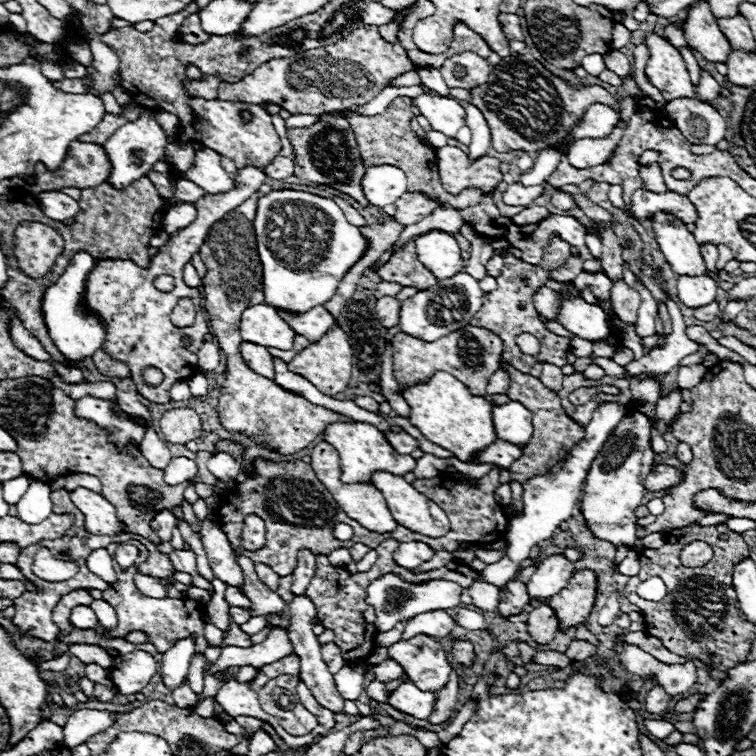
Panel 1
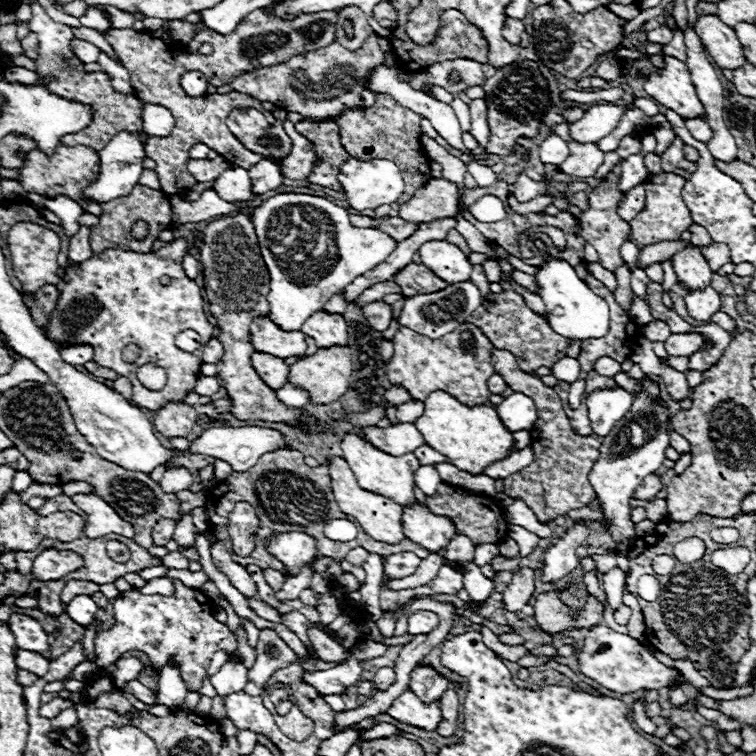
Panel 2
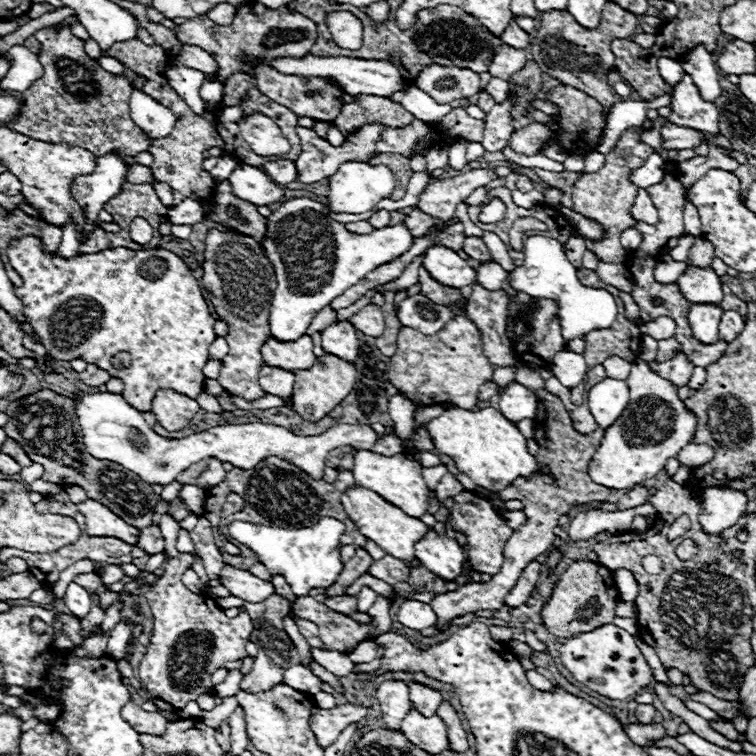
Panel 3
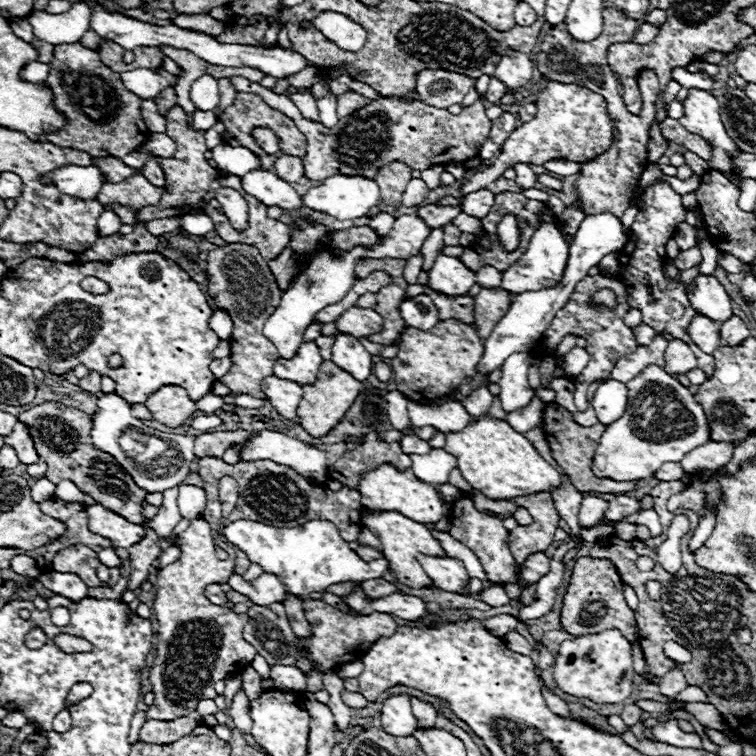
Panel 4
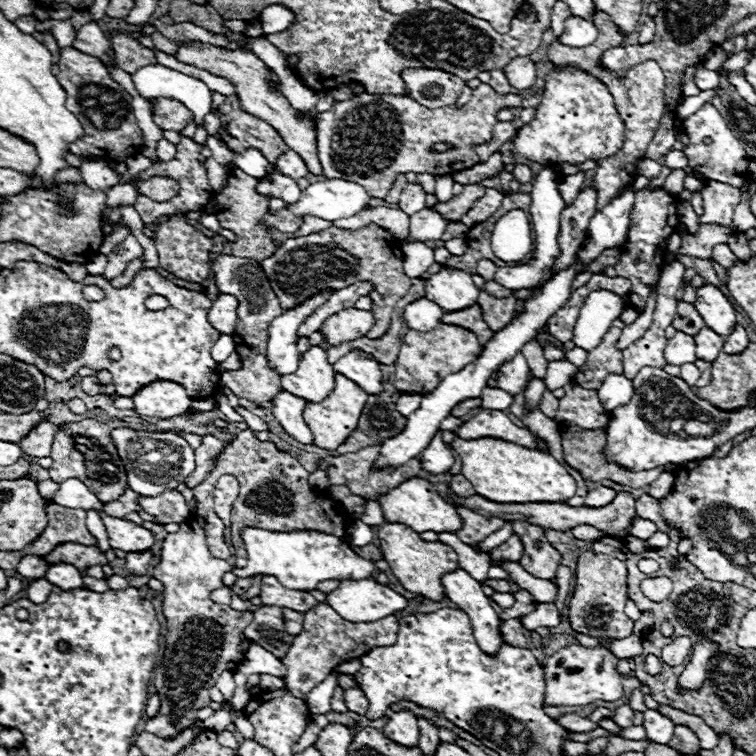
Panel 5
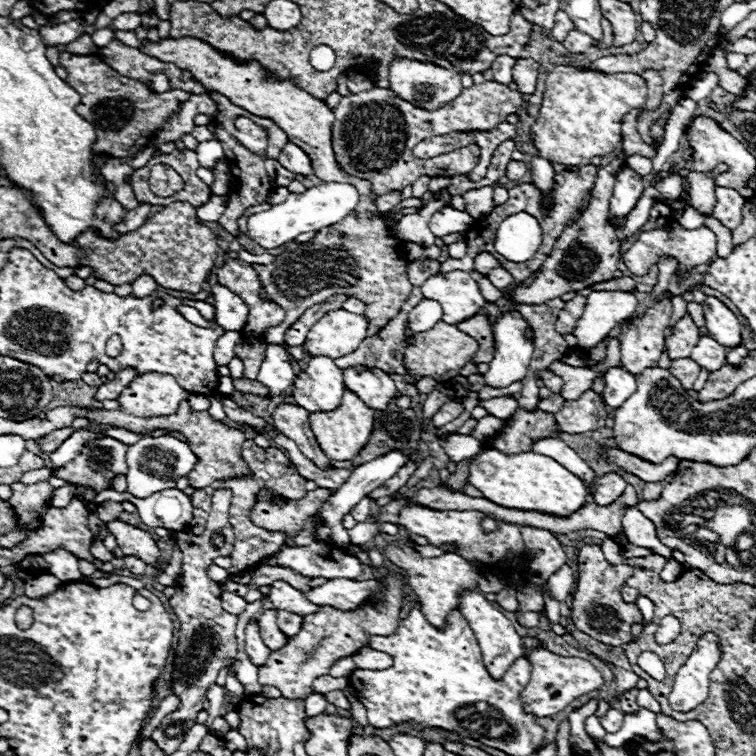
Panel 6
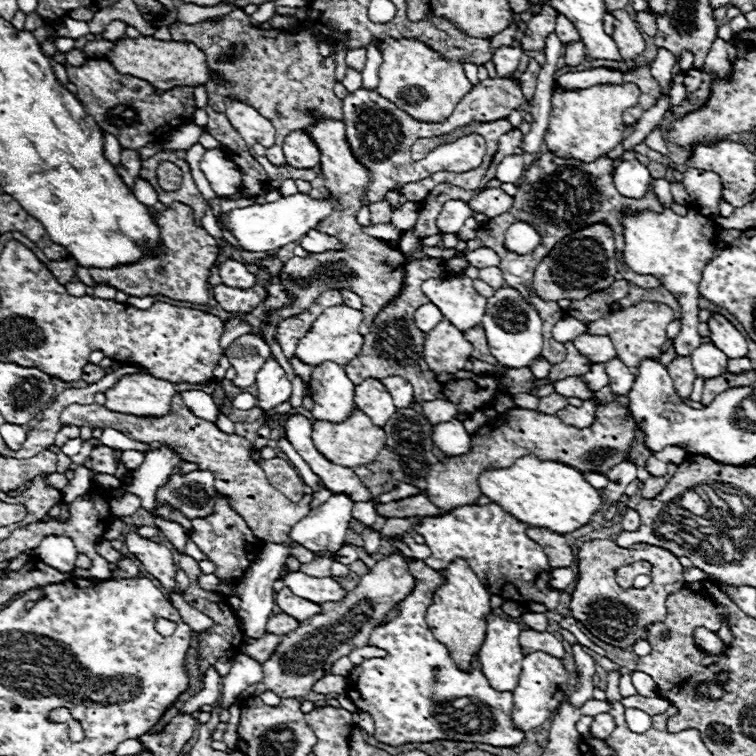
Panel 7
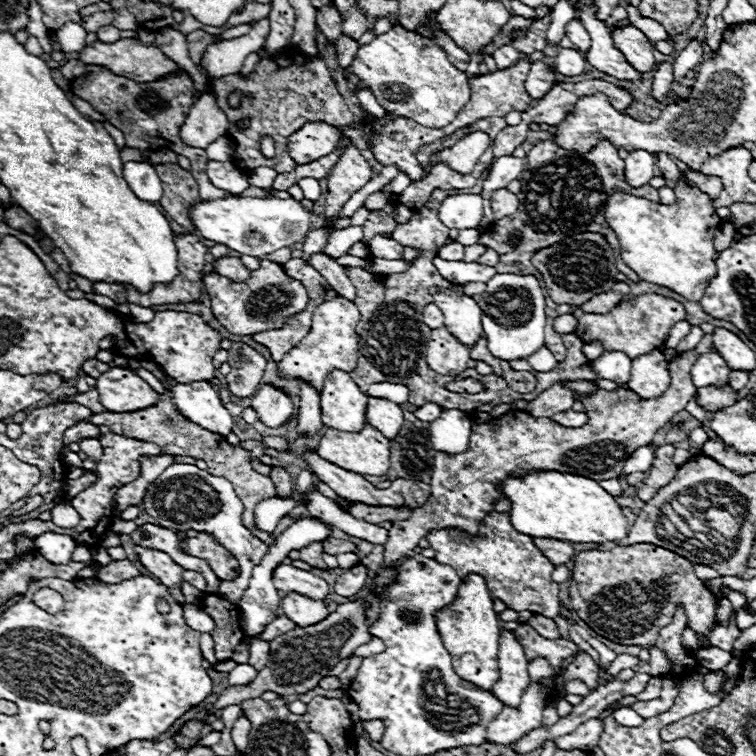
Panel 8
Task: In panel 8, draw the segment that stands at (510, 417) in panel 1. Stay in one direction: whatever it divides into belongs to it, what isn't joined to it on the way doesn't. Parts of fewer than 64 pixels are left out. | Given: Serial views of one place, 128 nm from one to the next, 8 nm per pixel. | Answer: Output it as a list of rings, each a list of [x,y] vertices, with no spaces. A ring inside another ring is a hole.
[[[496,274],[486,284],[488,300],[476,296],[480,302],[482,314],[482,328],[488,340],[488,350],[500,360],[518,360],[530,358],[536,350],[544,346],[544,326],[546,326],[546,312],[544,312],[544,294],[540,288],[538,278],[534,276],[518,276],[518,274]]]

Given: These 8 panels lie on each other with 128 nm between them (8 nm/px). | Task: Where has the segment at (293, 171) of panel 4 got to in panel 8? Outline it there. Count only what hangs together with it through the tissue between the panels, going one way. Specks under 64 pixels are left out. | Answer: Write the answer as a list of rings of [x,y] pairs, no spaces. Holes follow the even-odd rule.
[[[308,122],[300,130],[288,136],[288,154],[294,158],[296,164],[310,164],[320,156],[328,156],[338,146],[338,142],[340,142],[340,132],[334,130],[334,126],[326,122]]]

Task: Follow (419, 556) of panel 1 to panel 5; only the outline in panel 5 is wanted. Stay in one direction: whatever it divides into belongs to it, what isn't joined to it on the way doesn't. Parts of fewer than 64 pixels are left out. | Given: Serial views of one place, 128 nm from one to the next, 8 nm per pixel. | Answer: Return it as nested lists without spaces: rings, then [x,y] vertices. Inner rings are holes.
[[[242,528],[240,538],[248,552],[248,566],[232,569],[236,576],[272,574],[290,590],[316,590],[324,580],[362,580],[372,578],[376,564],[358,556],[344,538],[324,532],[270,532],[262,528]]]

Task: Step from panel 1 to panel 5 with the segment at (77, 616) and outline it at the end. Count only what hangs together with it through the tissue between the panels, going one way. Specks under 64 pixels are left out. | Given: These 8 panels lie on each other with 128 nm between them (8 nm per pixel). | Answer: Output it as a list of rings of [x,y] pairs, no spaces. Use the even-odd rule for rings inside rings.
[[[52,564],[44,576],[52,586],[60,588],[60,590],[78,590],[78,588],[84,588],[84,582],[82,582],[82,574],[78,568],[70,566],[70,564]]]

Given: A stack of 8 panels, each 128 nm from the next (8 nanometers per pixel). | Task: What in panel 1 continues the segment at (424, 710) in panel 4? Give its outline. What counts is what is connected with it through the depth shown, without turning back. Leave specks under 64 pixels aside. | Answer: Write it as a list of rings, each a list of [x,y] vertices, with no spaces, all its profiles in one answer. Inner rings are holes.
[[[418,634],[410,640],[392,644],[388,654],[404,666],[408,678],[420,690],[440,690],[452,672],[442,644],[426,634]]]

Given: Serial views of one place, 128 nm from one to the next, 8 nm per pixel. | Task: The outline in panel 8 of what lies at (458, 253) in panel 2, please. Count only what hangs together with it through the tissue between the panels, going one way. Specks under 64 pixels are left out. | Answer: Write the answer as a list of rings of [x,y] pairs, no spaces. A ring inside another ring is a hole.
[[[454,284],[448,290],[436,290],[436,286],[430,290],[434,296],[434,304],[440,306],[446,328],[466,346],[472,346],[480,336],[484,336],[480,318],[482,310],[478,302],[472,296],[466,296],[462,284]]]

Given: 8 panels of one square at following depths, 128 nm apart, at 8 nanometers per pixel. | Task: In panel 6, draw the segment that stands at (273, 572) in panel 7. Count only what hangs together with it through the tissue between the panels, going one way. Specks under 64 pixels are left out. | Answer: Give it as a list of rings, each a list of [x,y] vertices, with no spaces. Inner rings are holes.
[[[254,620],[246,626],[246,654],[248,654],[250,662],[256,666],[264,666],[264,662],[272,654],[268,650],[268,646],[262,642],[262,638],[258,634],[258,624]]]

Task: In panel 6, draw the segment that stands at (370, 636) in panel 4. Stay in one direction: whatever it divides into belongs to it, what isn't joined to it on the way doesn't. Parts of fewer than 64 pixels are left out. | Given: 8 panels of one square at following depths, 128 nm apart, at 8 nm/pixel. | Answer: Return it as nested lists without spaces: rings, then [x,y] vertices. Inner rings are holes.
[[[384,576],[380,578],[386,586],[386,602],[382,606],[362,606],[354,612],[334,610],[332,606],[320,606],[316,614],[304,616],[300,634],[288,638],[288,644],[272,652],[266,666],[258,670],[258,682],[280,688],[284,698],[304,700],[312,694],[312,682],[318,676],[328,674],[330,666],[344,656],[356,654],[368,644],[370,636],[388,636],[398,630],[400,622],[400,598],[402,598],[402,578]]]

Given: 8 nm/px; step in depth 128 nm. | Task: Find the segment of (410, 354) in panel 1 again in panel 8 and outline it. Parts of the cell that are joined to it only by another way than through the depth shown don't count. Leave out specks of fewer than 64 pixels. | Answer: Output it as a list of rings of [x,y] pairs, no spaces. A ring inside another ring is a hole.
[[[440,326],[432,330],[428,338],[428,350],[426,350],[426,362],[428,366],[438,372],[438,374],[448,374],[456,376],[464,372],[468,366],[466,362],[470,360],[468,346],[458,342],[446,326]]]

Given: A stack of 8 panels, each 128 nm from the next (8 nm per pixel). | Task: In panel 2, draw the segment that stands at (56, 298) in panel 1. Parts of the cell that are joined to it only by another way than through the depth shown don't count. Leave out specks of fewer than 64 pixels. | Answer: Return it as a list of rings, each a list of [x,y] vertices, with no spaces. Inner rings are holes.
[[[80,226],[78,234],[74,234],[72,240],[70,240],[70,262],[72,264],[82,264],[82,262],[86,262],[92,256],[94,256],[94,252],[90,250],[88,228]],[[56,344],[56,348],[60,350],[60,356],[64,358],[64,362],[68,362],[72,366],[84,366],[86,362],[90,362],[94,358],[92,346],[60,346],[60,344]]]

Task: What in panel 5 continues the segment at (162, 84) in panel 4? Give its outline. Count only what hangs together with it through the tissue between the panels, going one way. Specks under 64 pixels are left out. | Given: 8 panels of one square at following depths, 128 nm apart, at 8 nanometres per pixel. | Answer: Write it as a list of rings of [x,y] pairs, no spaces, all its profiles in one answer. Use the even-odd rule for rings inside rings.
[[[162,64],[144,66],[132,74],[132,82],[138,94],[146,100],[168,97],[182,102],[194,114],[195,124],[211,112],[211,90],[198,78],[180,74]]]

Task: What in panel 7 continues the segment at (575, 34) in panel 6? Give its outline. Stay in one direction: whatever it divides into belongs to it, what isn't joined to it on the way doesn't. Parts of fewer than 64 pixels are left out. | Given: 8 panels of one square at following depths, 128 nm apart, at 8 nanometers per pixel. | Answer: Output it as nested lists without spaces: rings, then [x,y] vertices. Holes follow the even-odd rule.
[[[578,40],[578,42],[568,42],[568,44],[566,44],[564,62],[566,62],[568,66],[580,64],[584,58],[586,58],[586,46],[584,46],[582,40]]]

